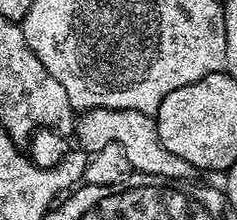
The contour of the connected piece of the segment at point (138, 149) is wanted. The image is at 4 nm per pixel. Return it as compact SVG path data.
M89 108L78 113L74 128L75 136L79 139L78 147L88 154L116 144L125 152L125 158L129 158L134 171L170 180L191 180L196 175L197 169L185 162L185 158L177 158L177 154L165 150L155 129L154 119L146 112L120 108Z

